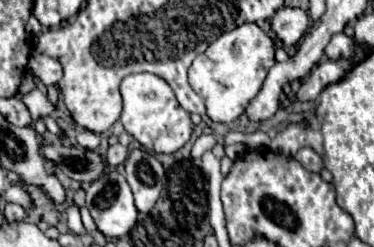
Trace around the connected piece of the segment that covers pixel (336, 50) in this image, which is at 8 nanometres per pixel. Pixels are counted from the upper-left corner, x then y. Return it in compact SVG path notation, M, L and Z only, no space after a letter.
M336 34L332 36L332 40L328 42L324 50L326 56L330 60L337 60L338 58L351 58L355 52L355 44L352 44L352 38L346 34Z

